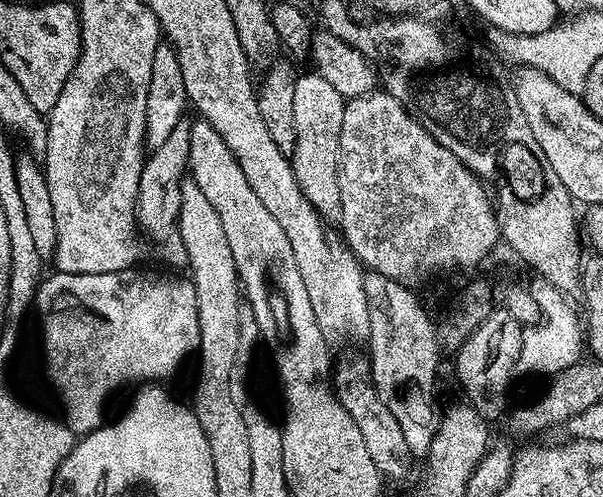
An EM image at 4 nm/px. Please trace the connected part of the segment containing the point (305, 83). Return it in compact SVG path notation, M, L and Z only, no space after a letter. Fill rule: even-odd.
M315 72L301 73L294 84L294 132L296 143L290 156L292 171L302 188L302 196L325 220L336 220L342 208L340 191L340 145L342 116L346 99Z

